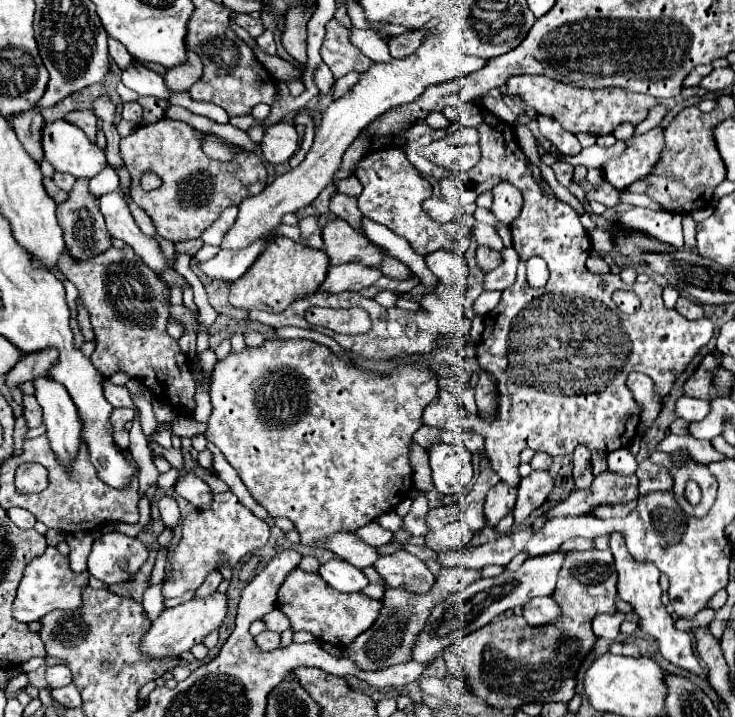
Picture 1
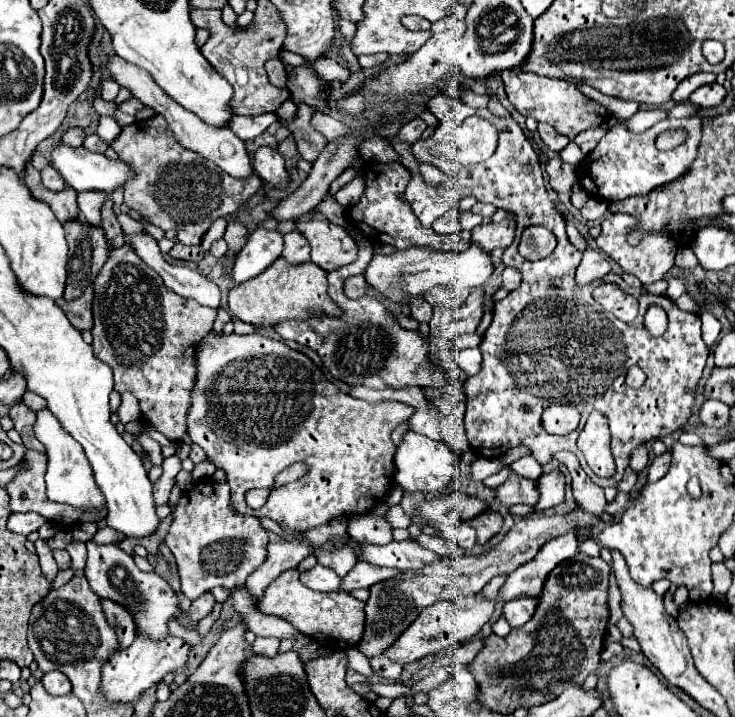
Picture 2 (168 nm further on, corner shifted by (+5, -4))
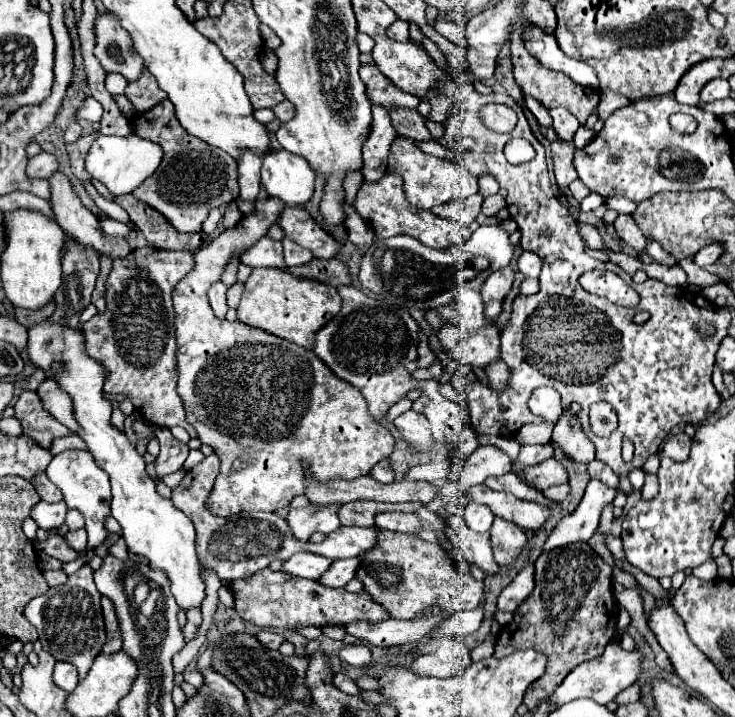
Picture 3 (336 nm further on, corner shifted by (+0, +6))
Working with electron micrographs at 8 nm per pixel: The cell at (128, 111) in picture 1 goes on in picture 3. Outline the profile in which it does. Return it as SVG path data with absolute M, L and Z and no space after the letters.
M144 69L140 79L128 83L124 95L136 107L138 113L146 113L148 109L152 109L154 105L166 99L164 91L156 85L156 79L152 77L152 73L148 73L148 69Z

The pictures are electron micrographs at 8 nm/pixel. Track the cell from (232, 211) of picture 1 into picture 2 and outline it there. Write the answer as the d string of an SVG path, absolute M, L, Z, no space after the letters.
M221 217L221 219L213 221L213 225L209 227L209 231L207 231L207 233L205 233L205 237L203 237L203 243L201 243L201 249L203 249L205 253L207 253L213 241L217 241L217 239L223 239L225 231L227 231L227 219L223 219L223 217Z

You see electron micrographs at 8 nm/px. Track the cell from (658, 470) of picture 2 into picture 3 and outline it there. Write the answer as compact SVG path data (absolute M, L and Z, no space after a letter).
M678 433L678 435L672 435L670 439L666 439L662 453L666 457L672 457L674 461L686 461L690 455L690 445L692 445L692 439L686 433Z

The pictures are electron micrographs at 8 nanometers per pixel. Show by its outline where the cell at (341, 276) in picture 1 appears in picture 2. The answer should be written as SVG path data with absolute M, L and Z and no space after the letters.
M471 245L463 253L437 253L431 249L405 249L393 255L373 255L371 263L367 265L365 279L367 283L387 295L389 301L407 303L407 297L421 297L423 293L431 291L435 285L451 285L451 287L467 287L475 289L481 287L493 271L493 263L489 253Z

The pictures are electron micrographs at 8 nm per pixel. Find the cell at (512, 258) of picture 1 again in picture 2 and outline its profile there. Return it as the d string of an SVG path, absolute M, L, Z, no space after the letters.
M507 267L507 269L503 271L503 289L513 291L513 289L519 287L519 283L521 283L521 275L519 275L519 271Z

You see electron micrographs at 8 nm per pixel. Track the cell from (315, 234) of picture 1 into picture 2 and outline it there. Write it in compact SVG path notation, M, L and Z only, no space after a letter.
M295 229L295 231L291 231L291 233L285 235L285 249L283 249L281 255L283 255L289 263L297 265L297 263L309 261L309 251L311 251L311 247L309 247L307 239L301 235L301 231Z

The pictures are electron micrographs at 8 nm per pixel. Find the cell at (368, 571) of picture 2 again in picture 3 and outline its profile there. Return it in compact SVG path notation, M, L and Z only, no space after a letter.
M340 559L340 561L332 561L332 565L320 575L320 583L326 587L344 587L356 573L356 565L358 559Z

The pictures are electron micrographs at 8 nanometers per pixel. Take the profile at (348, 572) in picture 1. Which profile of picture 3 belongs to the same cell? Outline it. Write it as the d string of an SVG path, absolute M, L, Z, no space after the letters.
M296 553L282 565L282 573L304 577L304 579L318 579L324 569L328 569L330 561L326 557L316 557L314 553Z

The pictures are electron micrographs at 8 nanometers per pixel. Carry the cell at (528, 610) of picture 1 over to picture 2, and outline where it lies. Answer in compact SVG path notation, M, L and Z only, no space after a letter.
M513 599L503 607L503 615L511 627L521 627L533 617L537 603L537 599Z

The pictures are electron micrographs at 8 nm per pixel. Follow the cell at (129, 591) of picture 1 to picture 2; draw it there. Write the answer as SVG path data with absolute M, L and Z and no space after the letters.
M101 599L101 605L103 605L103 611L107 615L107 621L111 623L111 627L115 627L115 631L119 635L121 649L129 647L131 641L135 639L135 633L137 633L137 625L135 625L133 615L123 605L109 601L109 599Z

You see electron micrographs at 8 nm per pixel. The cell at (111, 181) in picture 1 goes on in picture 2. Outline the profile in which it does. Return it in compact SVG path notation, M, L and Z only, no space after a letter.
M85 191L85 193L79 193L79 197L77 197L79 211L83 213L83 217L89 223L101 225L101 207L103 207L103 203L107 199L109 199L109 195L103 193L103 191Z

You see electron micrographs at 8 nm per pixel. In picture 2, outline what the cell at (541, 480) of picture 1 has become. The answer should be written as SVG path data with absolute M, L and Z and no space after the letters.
M559 471L543 473L537 479L537 491L539 491L539 501L533 505L533 511L545 511L551 509L565 499L565 477Z

